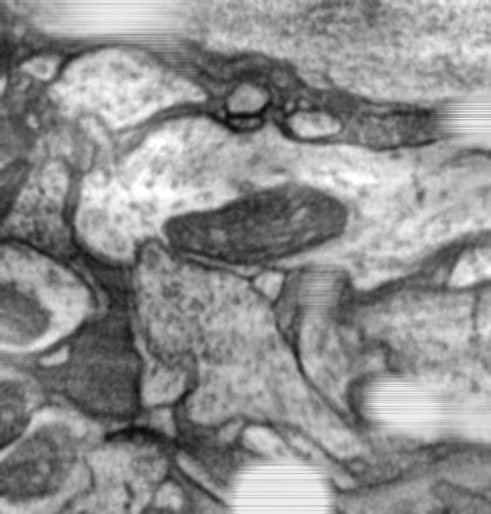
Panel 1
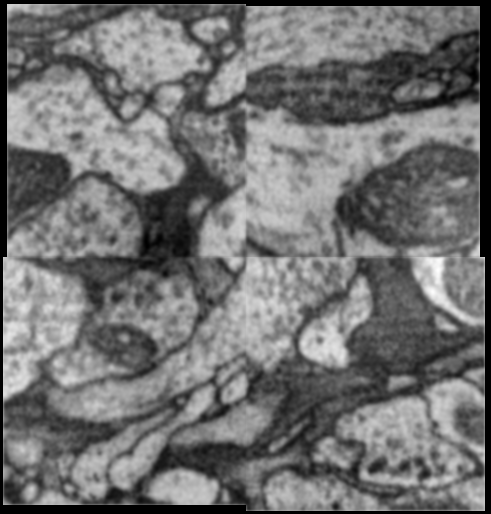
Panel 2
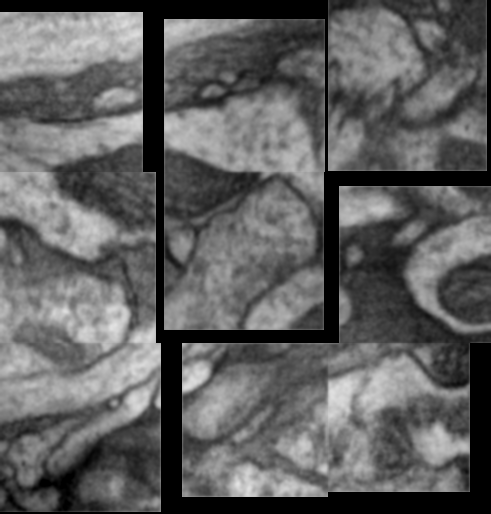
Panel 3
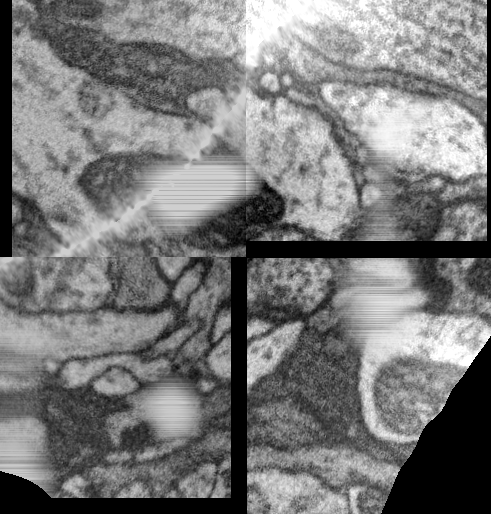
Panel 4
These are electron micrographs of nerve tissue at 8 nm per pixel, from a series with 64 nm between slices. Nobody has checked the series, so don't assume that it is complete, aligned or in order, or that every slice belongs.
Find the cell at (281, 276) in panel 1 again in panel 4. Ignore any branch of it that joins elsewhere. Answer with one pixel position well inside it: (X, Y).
(172, 261)

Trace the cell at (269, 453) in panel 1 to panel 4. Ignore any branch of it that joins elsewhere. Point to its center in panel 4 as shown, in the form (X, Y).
(118, 383)

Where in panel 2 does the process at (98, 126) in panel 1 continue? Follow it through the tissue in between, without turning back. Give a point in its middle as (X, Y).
(132, 104)

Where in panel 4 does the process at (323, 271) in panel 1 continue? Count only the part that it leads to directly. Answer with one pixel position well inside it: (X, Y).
(142, 286)

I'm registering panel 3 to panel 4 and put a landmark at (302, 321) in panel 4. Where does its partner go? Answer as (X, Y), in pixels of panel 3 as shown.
(309, 265)

